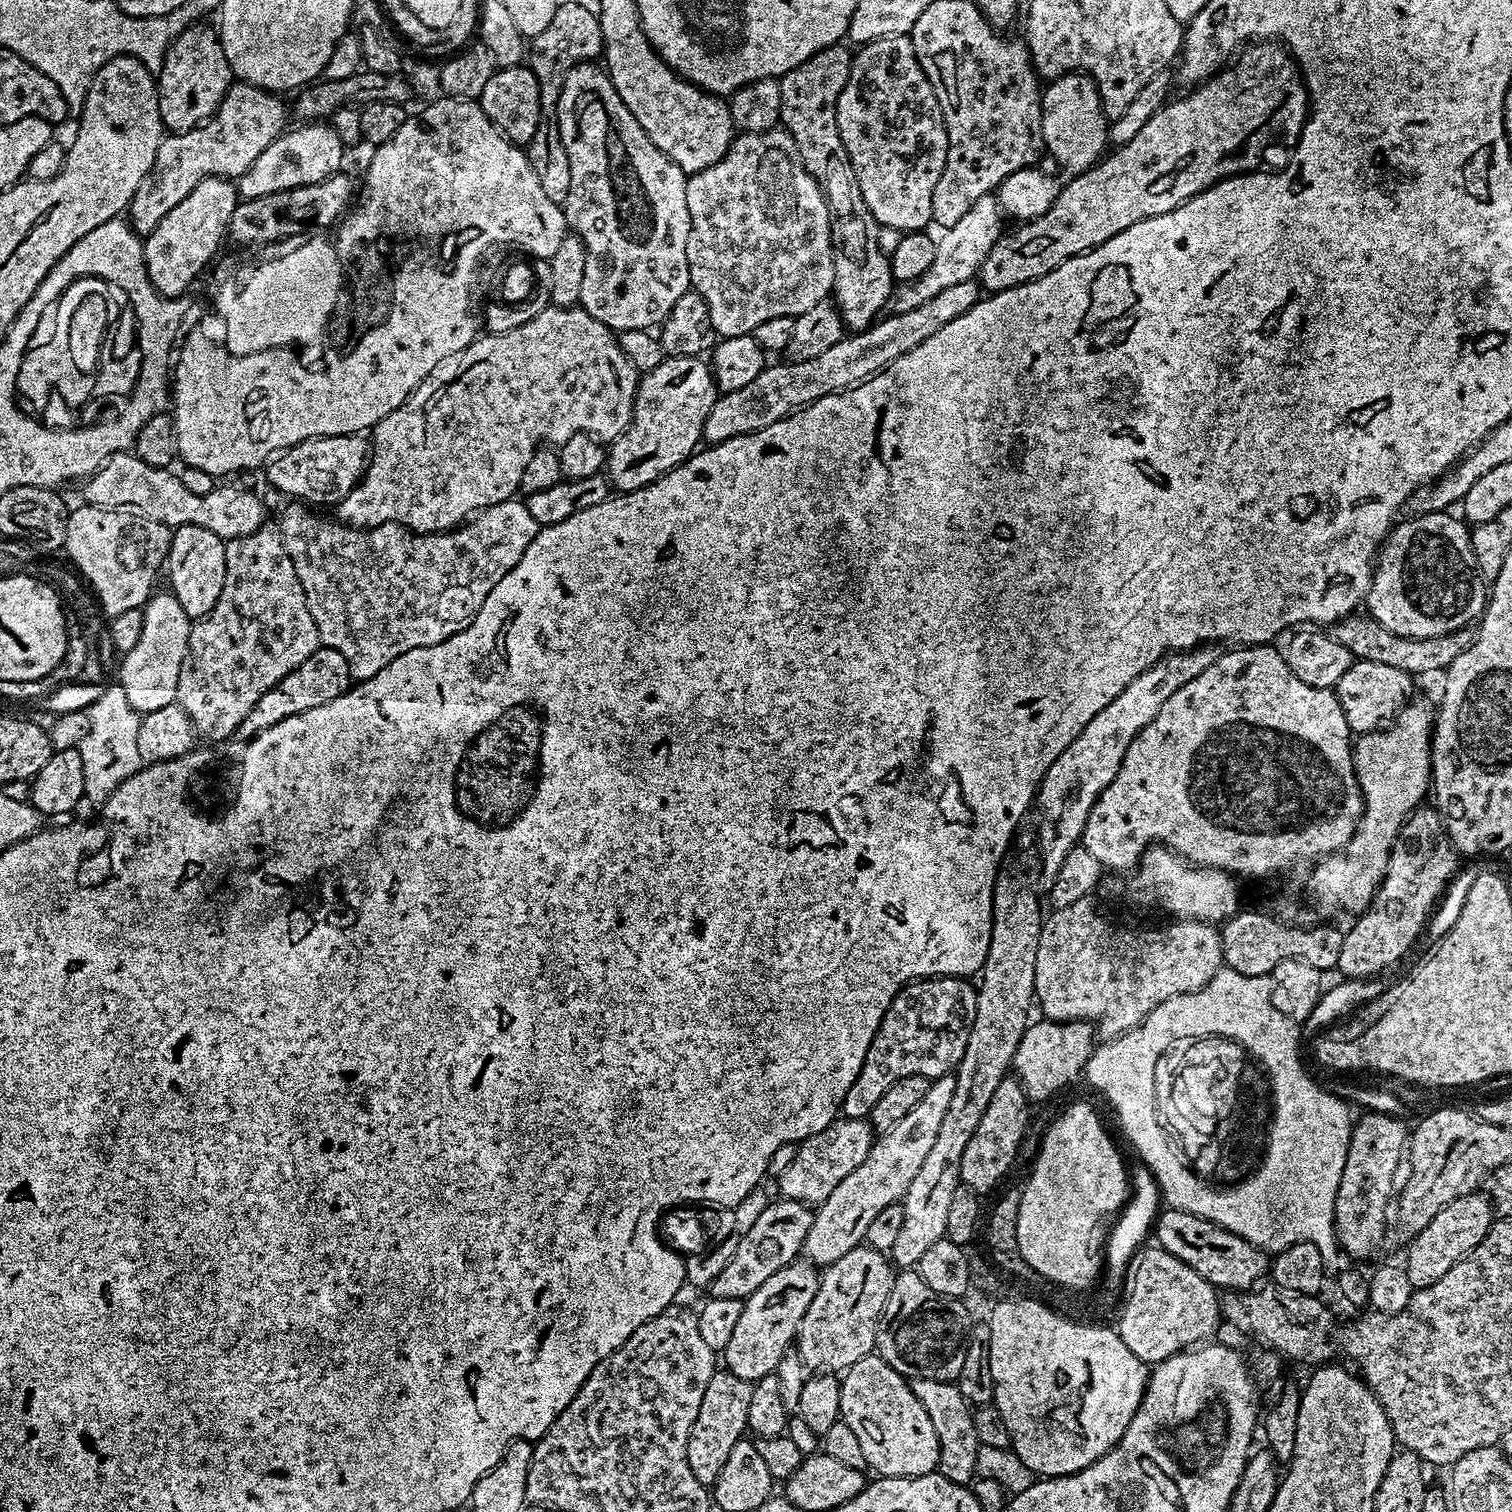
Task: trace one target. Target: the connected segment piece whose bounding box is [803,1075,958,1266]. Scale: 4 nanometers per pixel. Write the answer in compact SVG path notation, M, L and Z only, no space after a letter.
M951 1075L933 1079L929 1083L926 1098L922 1098L922 1102L918 1102L918 1106L914 1106L914 1110L910 1110L910 1114L906 1114L906 1118L902 1118L898 1126L883 1133L873 1143L862 1166L858 1166L854 1174L842 1178L834 1194L830 1194L830 1198L826 1198L815 1209L803 1251L803 1255L809 1256L807 1259L813 1265L827 1266L850 1254L850 1250L861 1247L874 1217L881 1210L886 1210L886 1206L903 1201L908 1187L914 1182L914 1174L922 1170L926 1154L930 1154L930 1149L934 1147L934 1138L938 1138L942 1118L946 1118L946 1110L953 1104L957 1088L957 1081Z

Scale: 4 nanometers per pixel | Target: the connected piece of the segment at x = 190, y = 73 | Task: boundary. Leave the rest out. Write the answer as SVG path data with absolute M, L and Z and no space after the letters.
M200 26L185 28L172 41L158 73L160 122L172 134L188 132L209 120L234 80L219 35L213 29L196 27Z

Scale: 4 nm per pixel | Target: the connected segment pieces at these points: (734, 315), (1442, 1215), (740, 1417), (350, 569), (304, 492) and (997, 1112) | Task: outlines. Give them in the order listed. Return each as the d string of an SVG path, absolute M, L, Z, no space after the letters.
M777 126L768 132L746 132L737 135L732 145L728 147L728 153L717 164L688 176L686 206L690 210L690 238L686 242L690 288L706 302L710 310L710 322L714 326L717 337L747 336L755 333L756 328L762 326L762 322L770 322L770 318L783 316L795 318L829 299L834 282L832 215L828 213L828 203L824 197L824 191L820 188L820 183L804 169L802 158L796 153L796 143L783 127Z
M1479 1191L1470 1193L1468 1196L1454 1198L1445 1208L1440 1208L1426 1226L1414 1237L1403 1253L1402 1267L1406 1278L1410 1278L1410 1286L1413 1290L1434 1286L1446 1270L1450 1270L1458 1262L1462 1262L1472 1253L1474 1246L1486 1238L1494 1223L1494 1209L1487 1195Z
M718 1370L710 1378L688 1443L690 1470L694 1470L694 1478L698 1478L698 1482L706 1486L715 1485L718 1474L722 1474L722 1466L726 1466L726 1458L730 1458L730 1450L734 1450L739 1440L745 1439L752 1385L753 1381L738 1378L727 1370Z
M511 498L499 501L497 504L491 504L488 507L482 507L471 517L472 521L469 522L468 520L449 531L435 532L432 535L421 535L419 532L412 531L403 523L380 524L376 528L370 528L365 531L346 529L336 518L327 520L326 517L319 516L316 513L319 511L310 511L314 512L307 512L304 508L290 509L285 514L284 521L278 524L278 531L284 538L284 549L286 549L288 556L294 562L294 570L298 574L300 585L306 598L306 606L310 610L314 622L320 628L321 637L330 642L331 647L336 648L338 654L342 654L342 658L346 658L348 675L356 682L374 678L374 674L378 674L378 670L390 666L399 656L415 648L426 648L440 644L443 640L450 639L455 632L460 632L465 628L482 606L482 602L490 594L492 587L524 557L524 551L530 546L530 542L535 538L538 531L538 521L531 516L525 501L520 498Z
M359 435L317 437L304 440L300 444L292 445L279 458L273 459L266 468L269 482L280 491L296 498L308 498L311 505L320 506L324 502L337 503L343 500L352 489L361 481L366 469L366 444L360 440Z
M1006 1078L998 1090L994 1090L994 1098L990 1098L990 1106L986 1106L986 1114L982 1114L982 1122L978 1122L962 1154L960 1179L963 1187L977 1194L985 1194L1007 1174L1008 1167L1015 1162L1020 1152L1020 1143L1028 1128L1028 1107L1030 1101L1019 1079Z

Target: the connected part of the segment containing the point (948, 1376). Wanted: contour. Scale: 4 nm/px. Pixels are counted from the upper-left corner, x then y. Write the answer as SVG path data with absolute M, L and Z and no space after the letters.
M900 1270L896 1272L896 1281L890 1290L890 1298L884 1307L884 1313L880 1316L880 1325L876 1328L876 1347L875 1351L882 1357L894 1371L909 1381L914 1378L934 1378L935 1380L955 1381L959 1377L962 1370L962 1362L966 1362L966 1350L968 1349L968 1337L970 1335L970 1320L967 1310L963 1303L957 1302L952 1298L945 1298L934 1294L934 1290L930 1290L930 1286L926 1286L926 1282L922 1282L919 1271L916 1270Z

